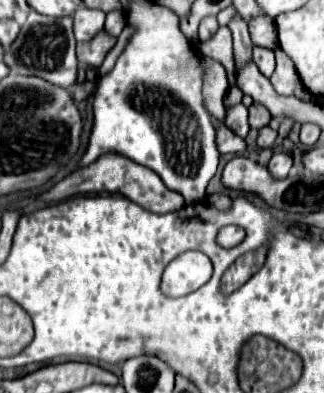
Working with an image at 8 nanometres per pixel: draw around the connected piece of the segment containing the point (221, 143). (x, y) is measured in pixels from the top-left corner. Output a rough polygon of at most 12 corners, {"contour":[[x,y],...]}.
{"contour":[[224,124],[218,126],[218,152],[246,152],[244,138],[236,136]]}

